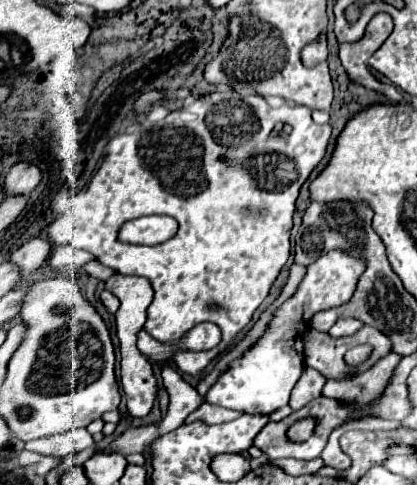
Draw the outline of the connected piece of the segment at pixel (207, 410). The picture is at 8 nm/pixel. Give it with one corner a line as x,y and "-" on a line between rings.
202,403
194,413
190,413
186,417
186,423
192,423
196,419
202,419
206,425
220,425
220,423
228,423
232,419
236,419
236,411
218,407
218,405
210,405
210,403

